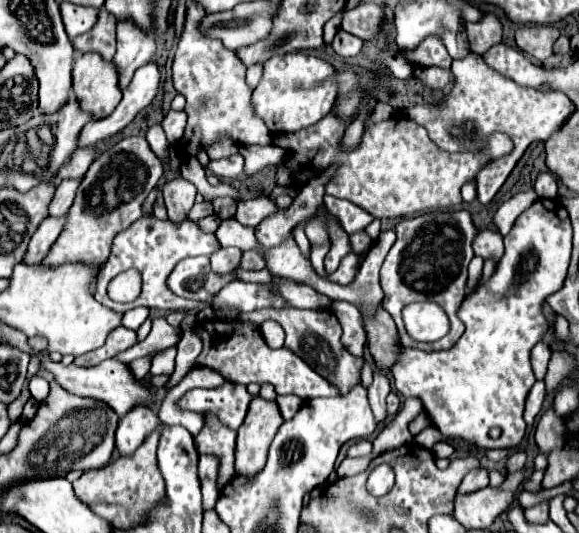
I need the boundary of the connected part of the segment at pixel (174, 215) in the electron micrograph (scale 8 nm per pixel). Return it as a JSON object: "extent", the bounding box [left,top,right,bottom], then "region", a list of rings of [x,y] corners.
{"extent":[162,176,196,222],"region":[[[176,176],[174,180],[164,184],[162,192],[164,192],[168,218],[174,220],[174,222],[186,220],[186,212],[194,206],[196,186],[192,182],[188,182],[188,180],[184,180],[182,176]]]}

